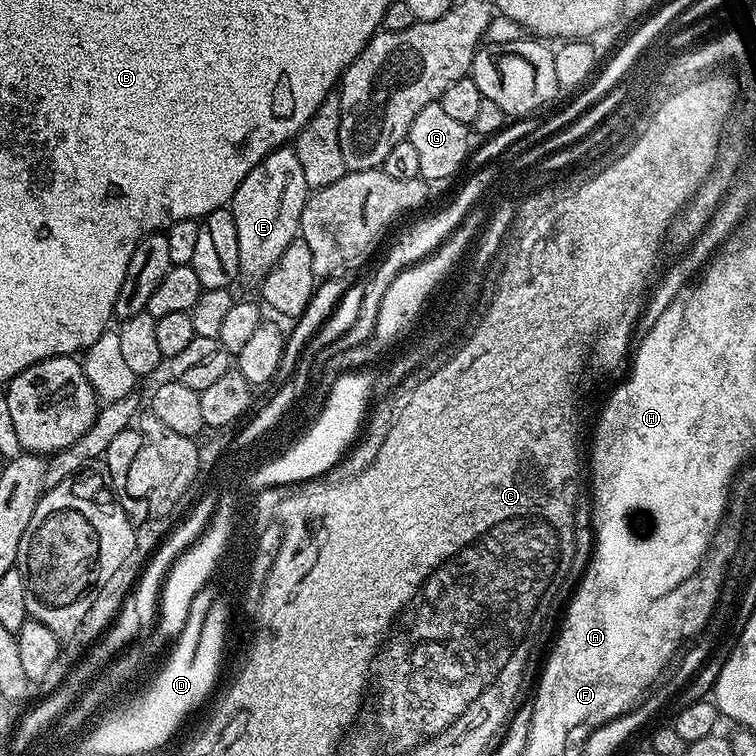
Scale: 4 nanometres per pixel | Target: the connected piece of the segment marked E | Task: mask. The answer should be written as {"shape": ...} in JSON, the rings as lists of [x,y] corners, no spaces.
{"shape":[[[290,146],[276,148],[242,180],[242,185],[232,195],[230,207],[237,227],[239,266],[244,278],[263,279],[290,242],[297,239],[302,210],[309,195],[302,165]]]}

